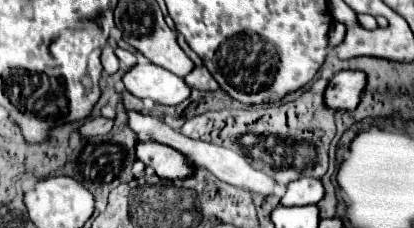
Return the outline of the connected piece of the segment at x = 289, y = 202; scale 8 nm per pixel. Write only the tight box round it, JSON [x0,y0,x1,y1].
[282,177,324,207]

